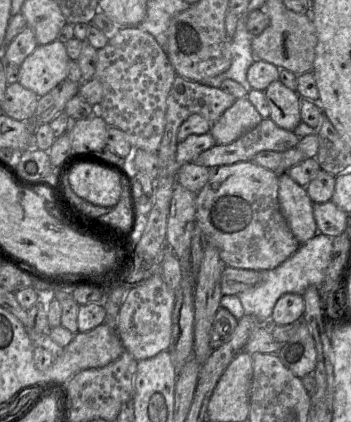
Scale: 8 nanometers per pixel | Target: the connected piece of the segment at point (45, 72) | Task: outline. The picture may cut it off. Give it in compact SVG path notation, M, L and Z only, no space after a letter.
M59 40L38 45L20 65L18 83L42 97L67 78L69 60Z

